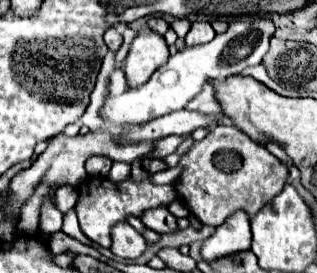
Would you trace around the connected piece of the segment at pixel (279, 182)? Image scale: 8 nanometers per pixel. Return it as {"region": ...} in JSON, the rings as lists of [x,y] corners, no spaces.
{"region":[[[217,126],[179,162],[185,170],[175,182],[177,198],[191,210],[203,224],[219,226],[237,210],[253,218],[263,206],[269,204],[287,184],[289,170],[275,158],[263,144],[253,142],[245,132],[235,126]]]}

